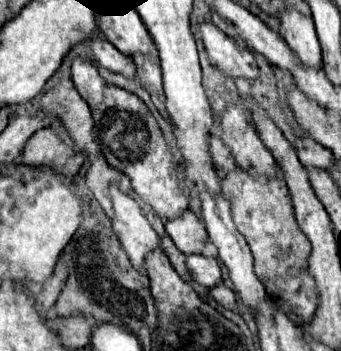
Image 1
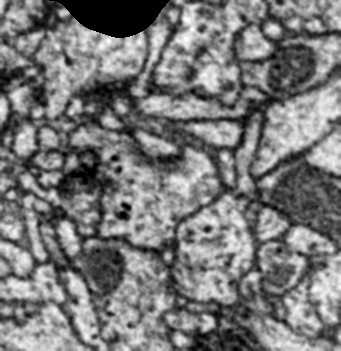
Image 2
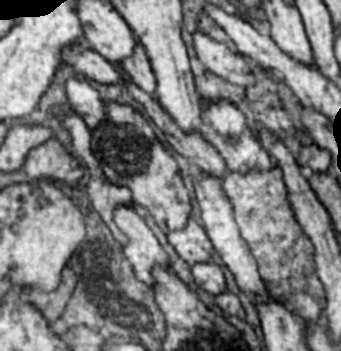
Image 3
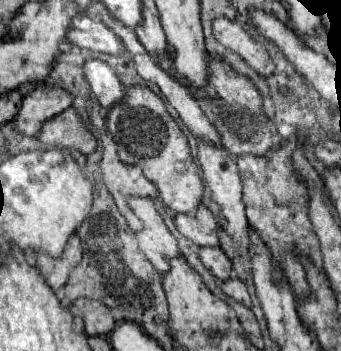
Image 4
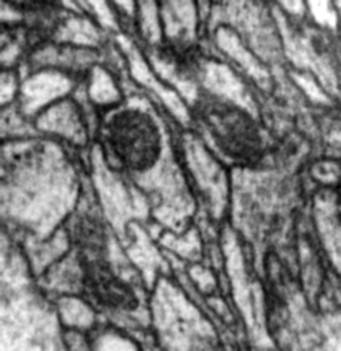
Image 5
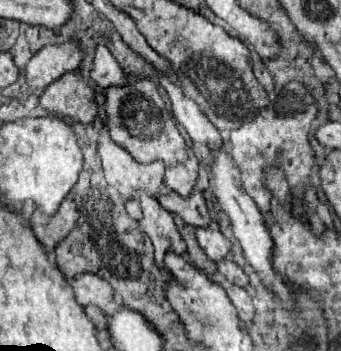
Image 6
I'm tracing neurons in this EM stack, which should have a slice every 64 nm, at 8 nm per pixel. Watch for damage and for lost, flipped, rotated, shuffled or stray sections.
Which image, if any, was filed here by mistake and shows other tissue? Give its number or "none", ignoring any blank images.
2

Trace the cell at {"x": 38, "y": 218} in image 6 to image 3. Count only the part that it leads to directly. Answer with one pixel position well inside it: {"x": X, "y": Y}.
{"x": 53, "y": 304}

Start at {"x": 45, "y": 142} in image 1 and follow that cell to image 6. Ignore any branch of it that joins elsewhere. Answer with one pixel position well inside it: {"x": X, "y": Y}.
{"x": 72, "y": 97}

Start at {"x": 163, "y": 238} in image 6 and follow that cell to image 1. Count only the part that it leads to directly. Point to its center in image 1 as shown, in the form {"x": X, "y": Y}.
{"x": 135, "y": 234}

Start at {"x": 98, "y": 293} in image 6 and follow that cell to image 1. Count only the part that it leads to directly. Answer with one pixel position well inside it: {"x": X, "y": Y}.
{"x": 74, "y": 332}

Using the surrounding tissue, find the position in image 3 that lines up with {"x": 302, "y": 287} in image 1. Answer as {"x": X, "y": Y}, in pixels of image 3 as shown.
{"x": 307, "y": 289}

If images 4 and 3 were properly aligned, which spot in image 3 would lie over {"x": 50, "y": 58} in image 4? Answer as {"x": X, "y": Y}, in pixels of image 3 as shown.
{"x": 35, "y": 84}

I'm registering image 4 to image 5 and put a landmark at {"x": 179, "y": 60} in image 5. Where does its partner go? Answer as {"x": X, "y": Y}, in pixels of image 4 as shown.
{"x": 179, "y": 49}

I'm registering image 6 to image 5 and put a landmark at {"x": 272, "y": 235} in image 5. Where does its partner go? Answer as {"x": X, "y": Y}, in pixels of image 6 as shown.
{"x": 279, "y": 194}

